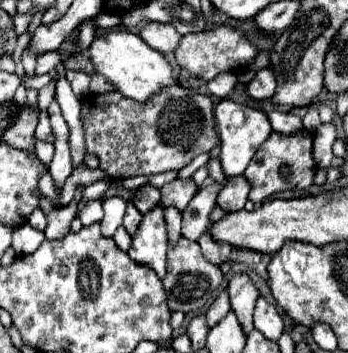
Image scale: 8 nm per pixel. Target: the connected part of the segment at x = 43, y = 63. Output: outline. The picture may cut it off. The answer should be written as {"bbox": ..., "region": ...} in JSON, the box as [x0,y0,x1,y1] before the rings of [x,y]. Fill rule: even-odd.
{"bbox":[35,52,63,74],"region":[[[47,52],[47,54],[39,56],[39,58],[37,58],[37,68],[35,68],[35,74],[45,74],[45,72],[51,72],[51,70],[55,68],[55,64],[59,64],[59,62],[63,62],[63,60],[61,60],[61,56],[59,56],[59,54],[55,54],[55,52]]]}

